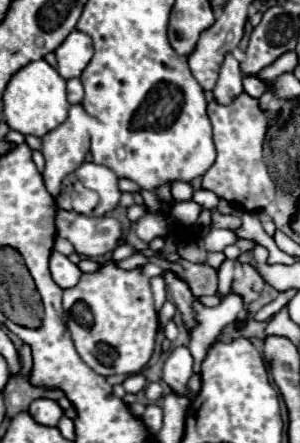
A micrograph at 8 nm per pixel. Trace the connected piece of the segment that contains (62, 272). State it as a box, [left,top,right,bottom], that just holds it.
[50,253,82,289]

